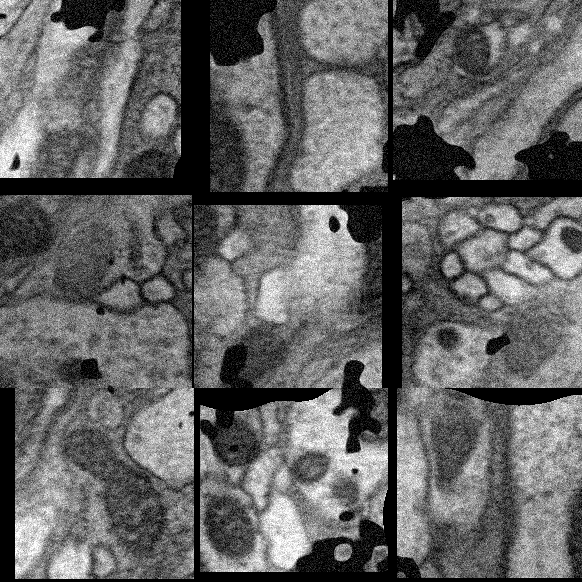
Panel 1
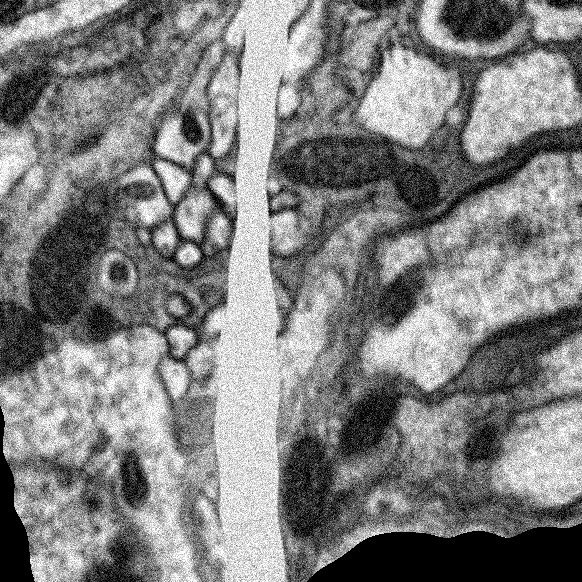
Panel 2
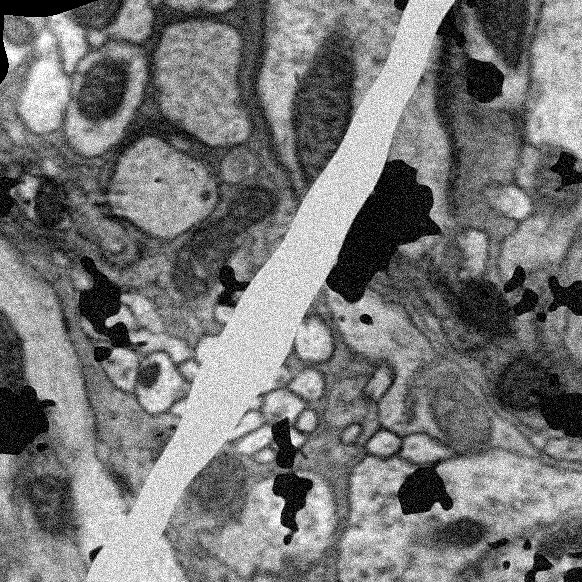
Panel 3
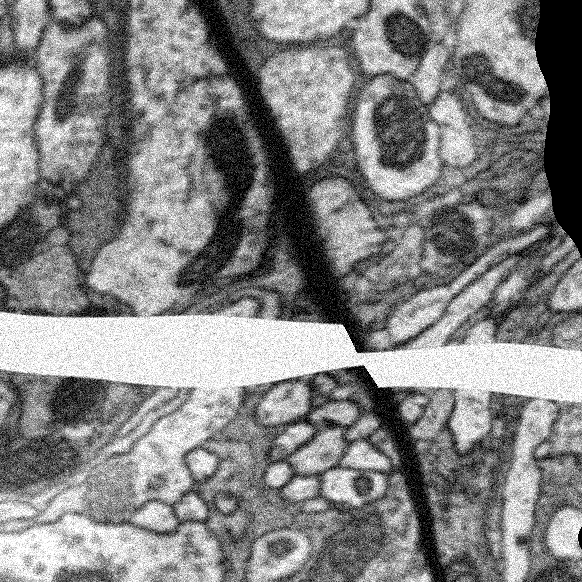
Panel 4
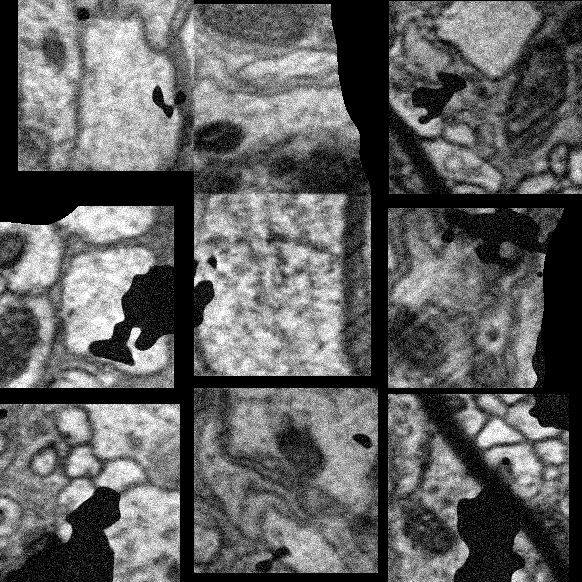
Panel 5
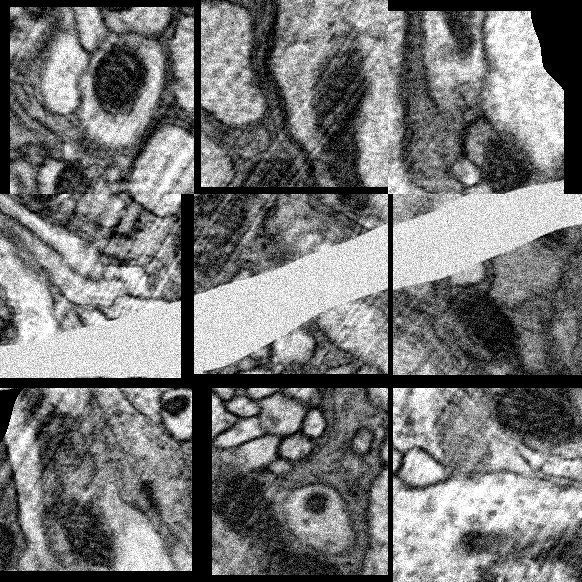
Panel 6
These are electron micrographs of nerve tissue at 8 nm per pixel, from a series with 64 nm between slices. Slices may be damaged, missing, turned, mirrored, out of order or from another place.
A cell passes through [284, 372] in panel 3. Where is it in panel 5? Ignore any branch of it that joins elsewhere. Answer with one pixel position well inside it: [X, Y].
[534, 189]

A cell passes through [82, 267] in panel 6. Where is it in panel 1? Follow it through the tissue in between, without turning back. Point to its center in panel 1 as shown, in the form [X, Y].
[457, 110]

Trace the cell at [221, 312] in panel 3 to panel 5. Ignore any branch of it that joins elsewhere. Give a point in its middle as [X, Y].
[558, 156]

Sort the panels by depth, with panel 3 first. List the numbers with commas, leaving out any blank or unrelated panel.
3, 1, 6, 4, 2, 5

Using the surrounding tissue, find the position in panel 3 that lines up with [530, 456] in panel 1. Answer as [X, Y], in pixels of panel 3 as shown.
[392, 23]

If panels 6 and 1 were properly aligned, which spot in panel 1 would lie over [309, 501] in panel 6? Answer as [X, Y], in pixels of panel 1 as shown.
[457, 339]

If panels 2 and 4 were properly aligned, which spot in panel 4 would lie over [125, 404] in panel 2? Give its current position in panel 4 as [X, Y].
[150, 580]

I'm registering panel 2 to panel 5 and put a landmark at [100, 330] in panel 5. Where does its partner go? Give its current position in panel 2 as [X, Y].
[499, 97]

